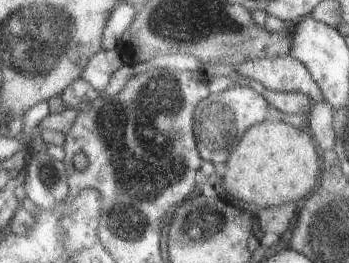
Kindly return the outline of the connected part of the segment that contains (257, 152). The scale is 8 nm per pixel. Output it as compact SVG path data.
M263 119L242 133L238 144L236 144L236 150L230 152L230 156L227 156L224 161L224 167L224 174L218 181L222 181L224 194L228 194L228 200L234 198L234 200L242 200L246 204L254 204L258 208L264 208L264 210L256 212L255 232L273 232L280 236L294 220L294 214L297 212L294 202L300 200L302 196L306 196L308 192L312 192L317 186L320 159L318 159L318 152L316 152L316 143L306 127L294 128L283 121L269 122Z

